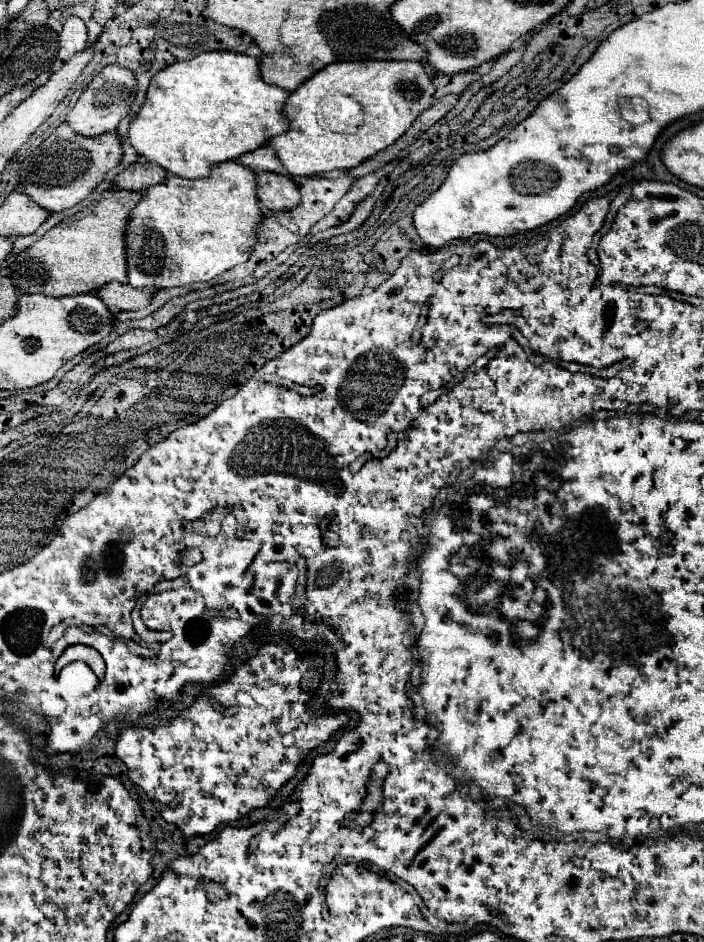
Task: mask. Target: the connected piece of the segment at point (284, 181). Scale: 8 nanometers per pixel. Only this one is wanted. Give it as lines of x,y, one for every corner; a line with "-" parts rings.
256,172
256,194
268,210
290,210
300,202
298,186
290,176
274,172

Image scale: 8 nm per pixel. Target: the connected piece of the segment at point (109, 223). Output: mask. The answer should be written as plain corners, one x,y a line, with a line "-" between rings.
104,190
96,202
76,212
72,218
62,220
48,230
30,248
12,258
10,280
22,294
44,296
72,296
98,290
108,282
128,282
124,258
124,228
130,210
138,204
142,192
130,190

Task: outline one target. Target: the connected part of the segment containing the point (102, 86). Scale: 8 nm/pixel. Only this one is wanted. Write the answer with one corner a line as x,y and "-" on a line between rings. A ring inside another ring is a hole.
116,64
106,66
102,72
98,72
92,82
84,88
84,92
80,94
78,102
74,104
74,108
68,112
66,122
68,126
80,134
80,136
100,136
104,132
112,132
116,130
118,122
122,118
126,118
130,114
130,102
136,94
136,78
132,76
132,72
128,72
126,68
120,68

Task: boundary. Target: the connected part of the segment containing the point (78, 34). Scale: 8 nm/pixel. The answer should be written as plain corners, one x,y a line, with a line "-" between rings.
70,14
60,32
60,52
58,52
60,60
72,58
72,54
86,48
86,42
88,42
88,30
84,20
78,18
76,14

